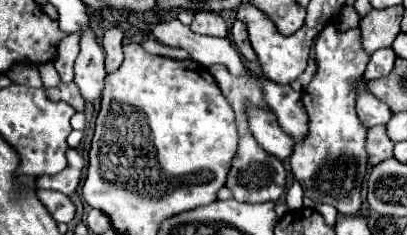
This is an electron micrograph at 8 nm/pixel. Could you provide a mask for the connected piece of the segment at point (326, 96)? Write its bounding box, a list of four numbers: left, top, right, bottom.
[289,23,369,215]

